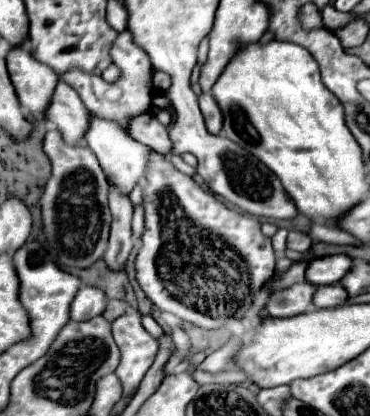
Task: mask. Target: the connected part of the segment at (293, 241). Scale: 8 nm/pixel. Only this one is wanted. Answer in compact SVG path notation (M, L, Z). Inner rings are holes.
M290 231L290 235L288 235L288 249L294 249L294 251L304 253L310 245L312 245L312 239L306 233Z

